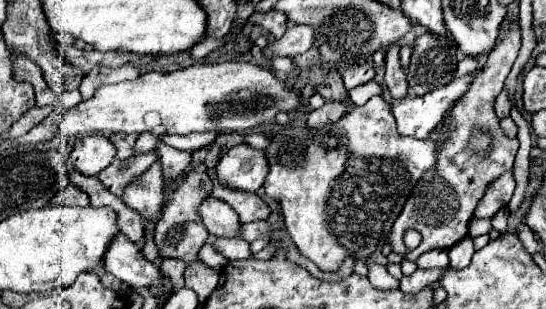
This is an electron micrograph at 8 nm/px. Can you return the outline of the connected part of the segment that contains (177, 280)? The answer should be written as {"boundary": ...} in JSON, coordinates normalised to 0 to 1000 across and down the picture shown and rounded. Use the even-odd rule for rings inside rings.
{"boundary":[[[302,838],[299,858],[295,858],[295,877],[302,877],[302,883],[313,896],[317,942],[339,922],[339,916],[335,916],[335,877],[339,877],[335,845],[324,845],[324,838]]]}

